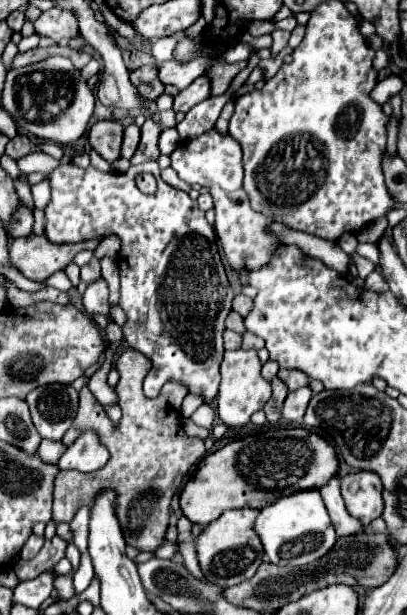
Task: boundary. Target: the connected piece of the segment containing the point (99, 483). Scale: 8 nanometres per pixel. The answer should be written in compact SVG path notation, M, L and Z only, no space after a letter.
M126 349L120 359L118 359L118 373L120 373L120 381L116 385L116 393L120 397L120 407L122 407L122 419L118 427L112 427L108 419L104 419L104 407L98 403L94 395L90 393L88 387L84 387L79 392L78 417L72 423L72 429L62 437L64 445L72 445L76 441L76 437L80 437L84 431L92 429L96 431L98 439L102 445L106 445L110 449L110 461L100 469L100 471L92 471L92 473L80 473L80 471L60 471L56 475L54 481L54 507L52 507L52 519L54 521L64 521L68 523L76 509L80 505L92 505L94 495L100 489L114 489L118 493L116 499L116 515L120 519L122 531L124 531L124 539L128 545L138 547L140 551L156 551L156 547L162 543L164 535L166 535L166 527L168 527L168 507L172 501L172 495L178 491L178 487L182 485L182 481L188 477L190 469L206 455L204 449L204 441L202 439L194 439L194 437L186 437L182 423L178 421L180 417L180 405L182 399L186 397L186 387L180 385L176 381L168 381L162 387L160 395L150 399L142 393L142 381L146 377L146 373L150 371L150 359L144 357L142 353L134 351L134 349Z

